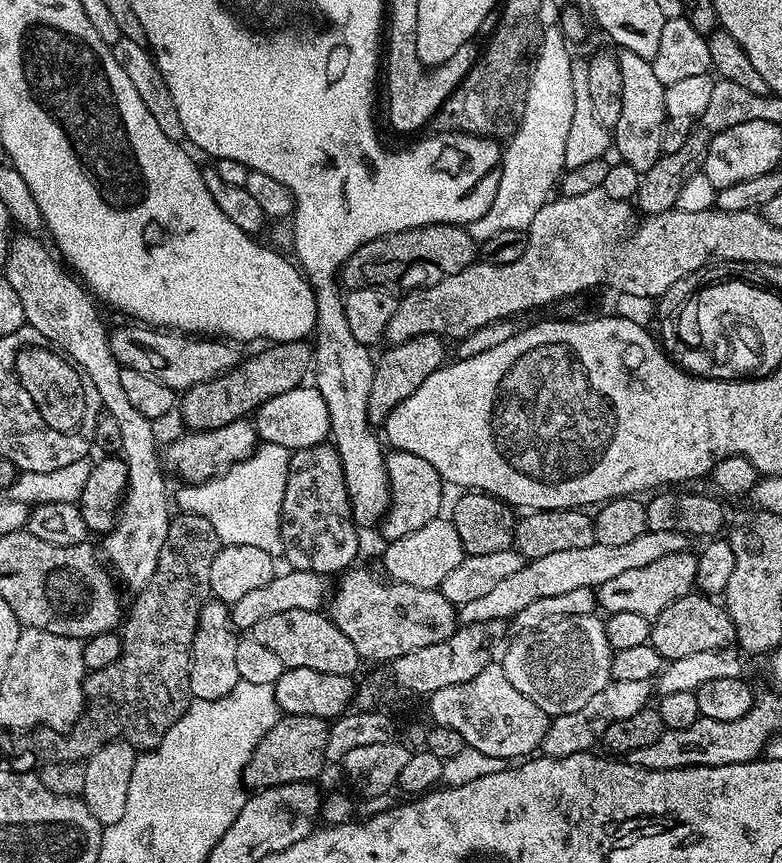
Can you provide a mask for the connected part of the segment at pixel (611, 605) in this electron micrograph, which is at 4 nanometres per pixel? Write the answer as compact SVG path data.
M691 551L675 552L666 558L658 558L646 566L637 566L635 570L626 570L623 574L610 578L610 582L606 582L598 590L598 604L601 609L605 608L605 613L608 614L630 610L634 614L655 618L658 614L662 614L662 610L666 610L666 606L670 606L670 602L689 595L693 591L695 582L696 556Z

